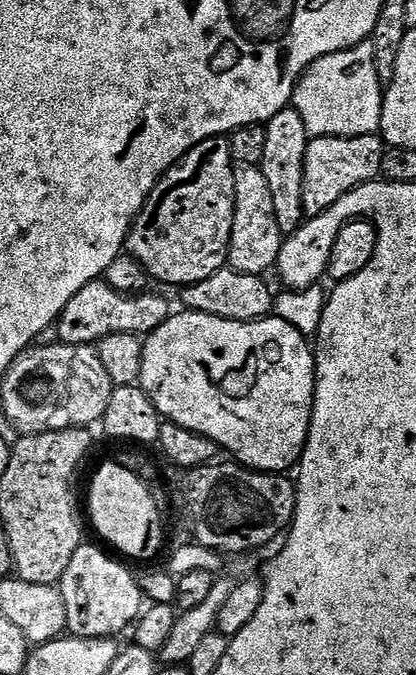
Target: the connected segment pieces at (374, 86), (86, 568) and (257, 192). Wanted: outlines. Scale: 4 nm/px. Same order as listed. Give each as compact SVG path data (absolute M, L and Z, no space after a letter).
M372 43L355 44L347 52L335 52L315 60L296 85L294 107L313 137L379 133L384 97L374 66Z
M81 546L73 555L72 565L62 580L64 605L68 611L68 628L88 638L108 638L120 632L141 615L142 588L116 560L96 548Z
M240 166L236 168L234 182L234 222L228 243L227 263L236 272L263 277L264 272L272 272L276 266L276 259L280 253L282 233L278 220L274 218L274 200L270 198L270 185L266 182L266 174L258 166Z

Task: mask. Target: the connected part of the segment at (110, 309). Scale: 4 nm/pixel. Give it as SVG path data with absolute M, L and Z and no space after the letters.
M103 279L91 280L62 310L54 332L57 332L59 343L99 345L100 341L114 334L147 334L167 322L170 309L168 300L153 290L145 290L133 297L124 296L105 284Z

